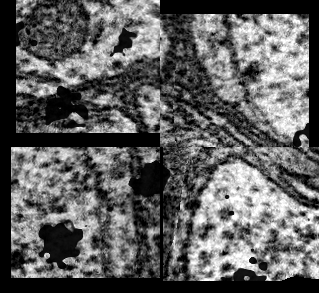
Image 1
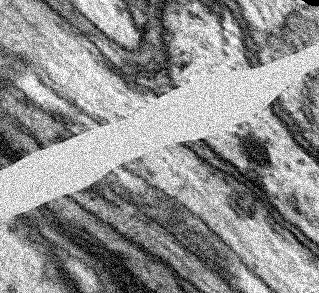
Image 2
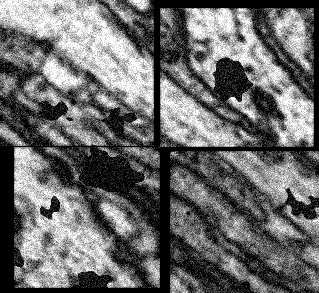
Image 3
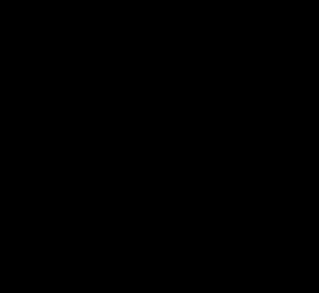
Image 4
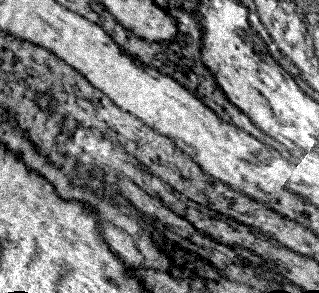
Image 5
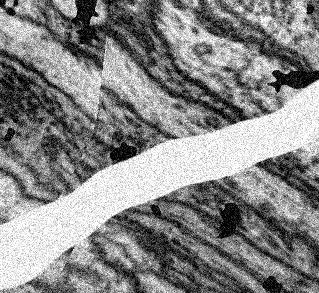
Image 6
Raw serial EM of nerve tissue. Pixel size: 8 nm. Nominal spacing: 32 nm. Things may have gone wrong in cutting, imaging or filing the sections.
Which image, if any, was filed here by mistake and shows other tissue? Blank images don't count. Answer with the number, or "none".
1

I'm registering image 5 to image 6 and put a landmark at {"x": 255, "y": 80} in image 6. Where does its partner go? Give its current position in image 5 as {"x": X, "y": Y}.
{"x": 297, "y": 120}

